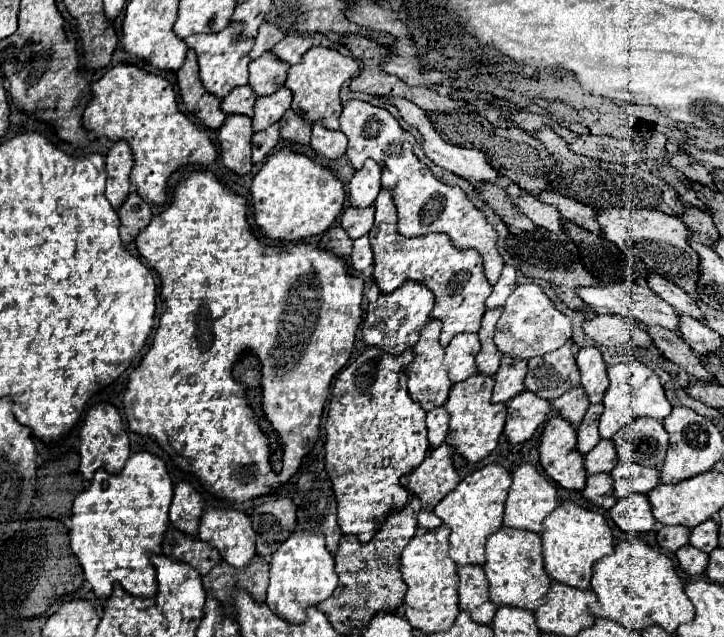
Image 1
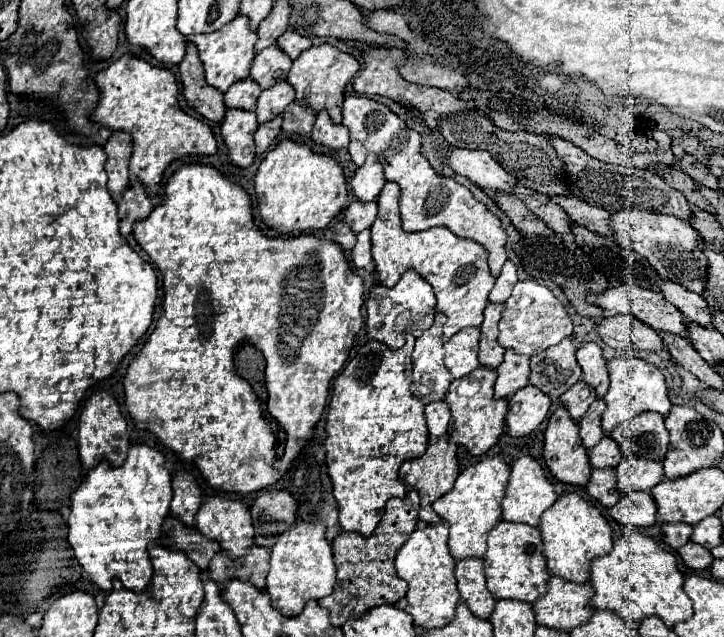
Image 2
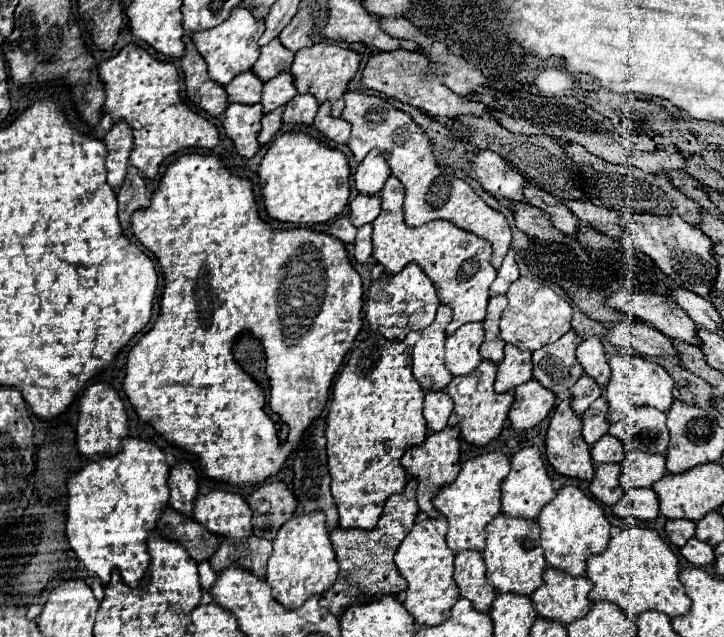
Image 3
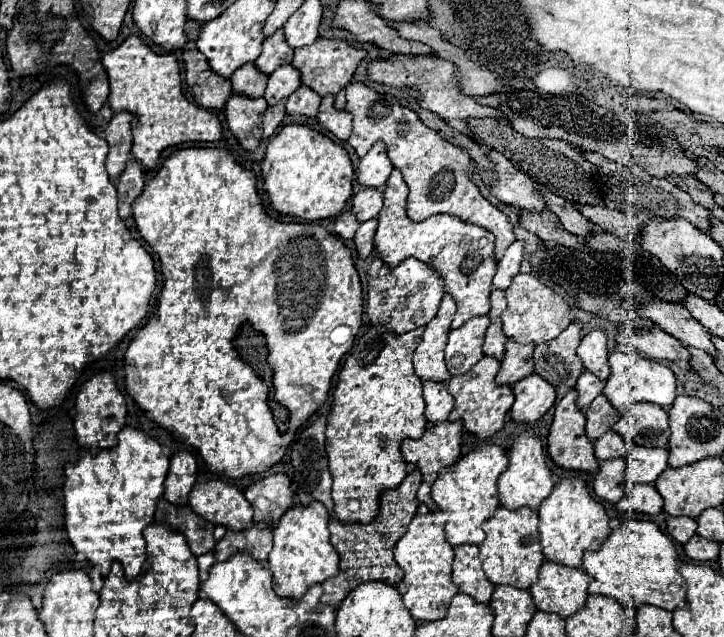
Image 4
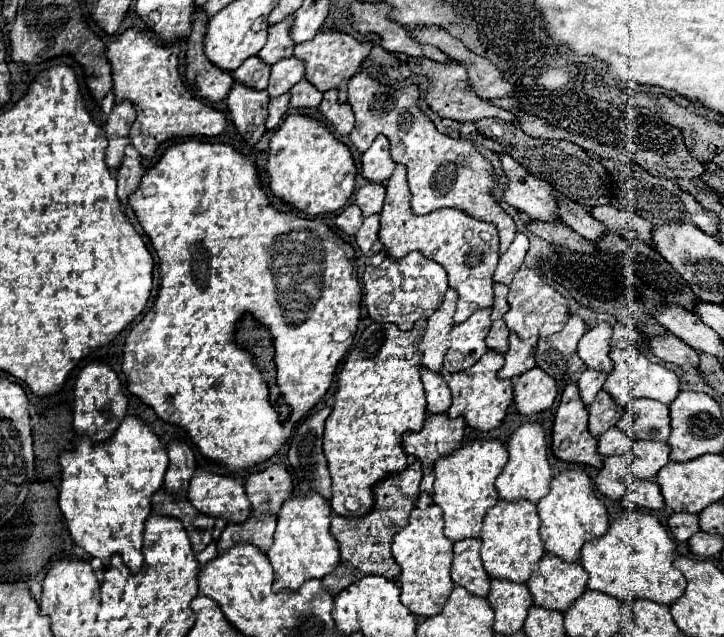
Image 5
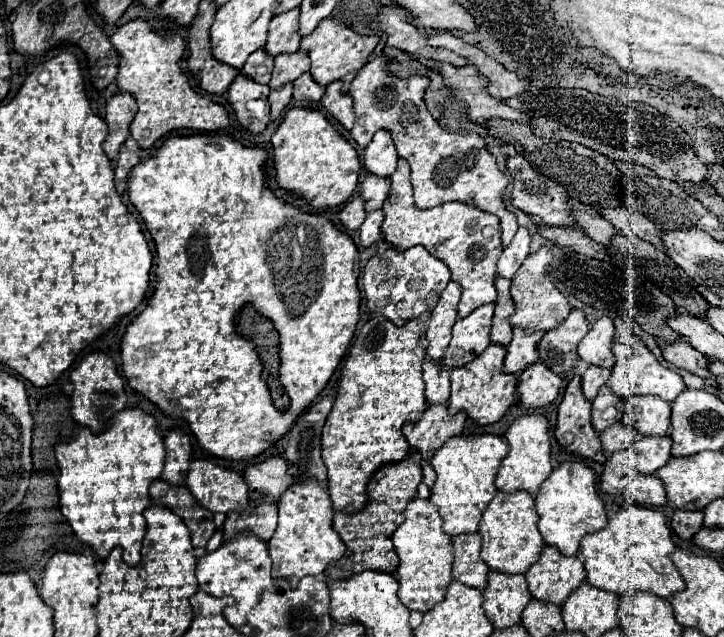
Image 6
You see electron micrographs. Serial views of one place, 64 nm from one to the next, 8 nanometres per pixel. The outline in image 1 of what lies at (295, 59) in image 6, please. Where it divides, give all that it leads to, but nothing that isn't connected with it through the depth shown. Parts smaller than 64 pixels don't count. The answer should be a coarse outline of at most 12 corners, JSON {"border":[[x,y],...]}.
{"border":[[280,88],[258,98],[252,118],[254,132],[278,122],[290,108],[292,92]]}

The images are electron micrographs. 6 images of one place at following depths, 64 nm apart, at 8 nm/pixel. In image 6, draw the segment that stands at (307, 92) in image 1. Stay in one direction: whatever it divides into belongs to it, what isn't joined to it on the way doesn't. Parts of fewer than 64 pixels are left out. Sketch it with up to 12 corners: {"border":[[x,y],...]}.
{"border":[[326,18],[298,50],[320,86],[350,80],[368,62],[378,36],[358,36]]}

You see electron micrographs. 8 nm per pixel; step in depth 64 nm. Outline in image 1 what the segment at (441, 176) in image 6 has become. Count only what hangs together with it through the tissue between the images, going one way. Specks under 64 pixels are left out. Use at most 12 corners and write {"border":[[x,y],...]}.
{"border":[[350,100],[340,114],[346,158],[380,164],[398,234],[442,232],[504,262],[494,228],[458,186],[414,156],[414,136],[388,110]]}

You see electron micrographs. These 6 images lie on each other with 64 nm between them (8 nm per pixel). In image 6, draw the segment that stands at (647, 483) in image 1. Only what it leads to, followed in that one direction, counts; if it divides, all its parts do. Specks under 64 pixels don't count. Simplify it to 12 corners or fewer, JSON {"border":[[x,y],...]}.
{"border":[[668,436],[634,442],[638,472],[654,474],[670,460]]}

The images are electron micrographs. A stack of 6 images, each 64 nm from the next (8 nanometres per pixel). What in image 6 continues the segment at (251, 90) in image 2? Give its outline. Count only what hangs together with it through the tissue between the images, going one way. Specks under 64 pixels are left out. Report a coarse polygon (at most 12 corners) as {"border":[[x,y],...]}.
{"border":[[264,50],[250,54],[240,74],[268,84],[274,58]]}

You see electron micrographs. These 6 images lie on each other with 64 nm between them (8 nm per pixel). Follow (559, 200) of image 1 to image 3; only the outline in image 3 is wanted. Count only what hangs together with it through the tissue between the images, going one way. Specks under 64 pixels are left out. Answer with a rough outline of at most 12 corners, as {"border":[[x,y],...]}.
{"border":[[564,202],[580,224],[620,238],[618,214],[592,202]]}

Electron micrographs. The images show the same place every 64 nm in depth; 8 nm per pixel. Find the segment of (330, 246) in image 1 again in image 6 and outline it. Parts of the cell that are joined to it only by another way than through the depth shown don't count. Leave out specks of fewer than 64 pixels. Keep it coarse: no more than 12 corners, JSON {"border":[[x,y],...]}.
{"border":[[360,198],[338,214],[346,230],[358,230],[366,218]]}

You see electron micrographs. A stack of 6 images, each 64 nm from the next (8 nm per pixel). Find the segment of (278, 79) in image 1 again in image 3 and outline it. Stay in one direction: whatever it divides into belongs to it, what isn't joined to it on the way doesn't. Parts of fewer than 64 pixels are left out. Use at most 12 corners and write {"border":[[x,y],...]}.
{"border":[[280,40],[260,48],[252,72],[262,82],[290,70],[294,54]]}

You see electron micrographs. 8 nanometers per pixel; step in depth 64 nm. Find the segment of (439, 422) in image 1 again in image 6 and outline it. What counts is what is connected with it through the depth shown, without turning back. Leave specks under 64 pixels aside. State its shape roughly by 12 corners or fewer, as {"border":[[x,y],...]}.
{"border":[[424,362],[426,400],[446,404],[450,372],[442,362]]}

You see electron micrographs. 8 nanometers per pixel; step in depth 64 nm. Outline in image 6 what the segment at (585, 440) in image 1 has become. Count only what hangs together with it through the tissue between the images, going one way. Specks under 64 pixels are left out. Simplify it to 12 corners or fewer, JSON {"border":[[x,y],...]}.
{"border":[[602,386],[592,402],[592,428],[620,422],[624,400]]}

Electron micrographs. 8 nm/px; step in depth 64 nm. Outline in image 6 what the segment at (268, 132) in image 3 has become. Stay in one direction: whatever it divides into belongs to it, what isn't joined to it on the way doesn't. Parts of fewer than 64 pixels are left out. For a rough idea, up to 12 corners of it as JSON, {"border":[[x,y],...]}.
{"border":[[292,84],[270,92],[270,120],[278,120],[292,102]]}

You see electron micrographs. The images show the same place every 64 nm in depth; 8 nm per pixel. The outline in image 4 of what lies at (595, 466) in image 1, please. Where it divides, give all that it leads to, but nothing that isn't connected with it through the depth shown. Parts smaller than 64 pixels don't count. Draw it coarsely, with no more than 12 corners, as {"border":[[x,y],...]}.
{"border":[[606,432],[594,442],[598,460],[624,458],[626,442],[618,432]]}

